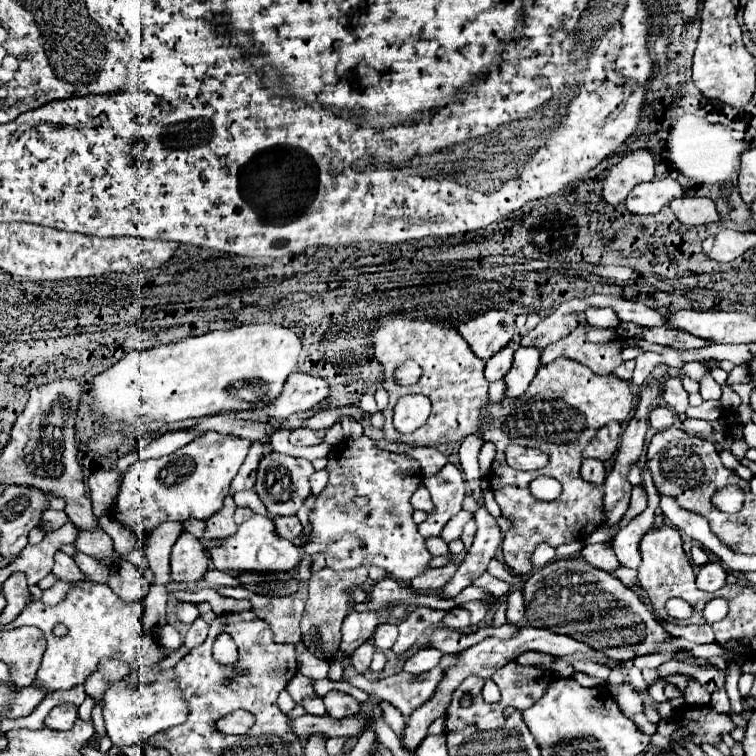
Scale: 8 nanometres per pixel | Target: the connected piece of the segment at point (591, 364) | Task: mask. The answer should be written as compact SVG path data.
M577 326L569 336L561 338L557 344L551 344L547 348L541 350L541 362L547 364L559 356L583 362L587 368L591 368L595 374L607 376L611 374L619 364L623 363L623 359L619 354L625 348L625 342L615 336L613 342L609 344L591 344L585 338L585 328Z

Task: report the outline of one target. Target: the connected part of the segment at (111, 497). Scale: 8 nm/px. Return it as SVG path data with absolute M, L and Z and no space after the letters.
M99 470L89 476L89 494L93 502L93 512L97 512L99 516L111 514L119 494L119 482L121 474L117 470L107 470L107 472Z

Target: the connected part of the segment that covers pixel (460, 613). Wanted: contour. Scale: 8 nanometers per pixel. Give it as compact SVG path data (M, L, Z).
M453 608L445 618L443 618L443 626L447 626L447 628L453 628L453 630L463 630L463 628L469 628L469 624L471 624L471 614L469 614L469 610L465 610L465 608Z

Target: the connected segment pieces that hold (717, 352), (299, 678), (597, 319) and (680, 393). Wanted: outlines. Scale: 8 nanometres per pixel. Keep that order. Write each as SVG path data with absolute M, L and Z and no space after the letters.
M707 342L707 346L697 350L681 352L683 362L703 362L703 360L729 360L733 364L745 364L751 358L751 352L745 344L715 344Z
M295 674L295 678L287 684L287 692L291 694L291 698L297 704L303 704L303 698L317 696L315 690L313 690L313 680L307 678L307 676L303 676L303 674Z
M589 308L585 312L585 318L591 326L599 326L599 328L617 328L619 324L619 318L611 308Z
M669 378L665 384L663 384L663 398L667 402L667 406L673 410L673 412L685 412L689 408L689 402L687 402L687 392L681 384L679 378Z

